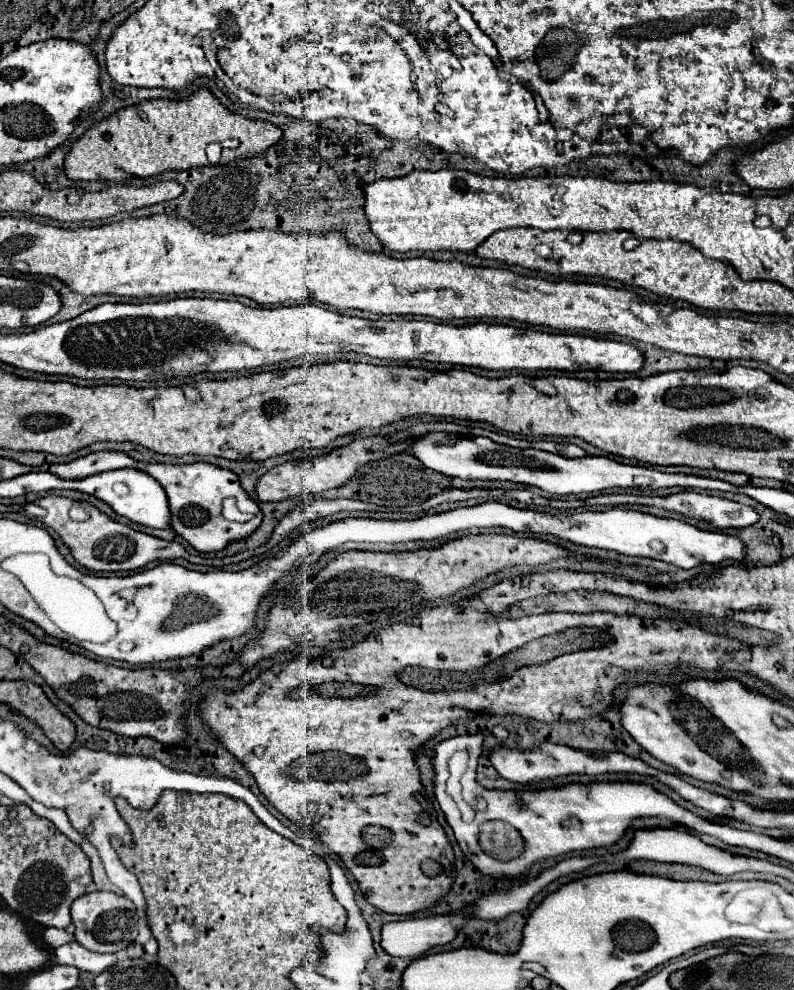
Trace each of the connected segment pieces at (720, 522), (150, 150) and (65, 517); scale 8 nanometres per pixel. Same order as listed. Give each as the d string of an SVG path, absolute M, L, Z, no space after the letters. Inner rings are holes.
M697 492L671 494L671 510L695 520L709 522L721 530L747 528L759 520L759 514L751 506Z
M199 88L185 100L145 100L95 122L65 156L65 174L71 180L149 178L165 170L185 170L209 164L205 146L211 142L227 138L239 140L237 148L221 152L221 164L227 164L229 160L257 156L257 152L263 152L263 148L269 148L269 144L275 144L281 136L283 132L279 126L233 114L207 88Z
M45 496L45 498L39 498L37 504L47 510L47 516L41 522L45 522L45 526L53 528L61 536L65 546L71 550L73 558L87 570L93 570L93 572L137 570L155 560L175 560L179 554L177 542L167 542L167 540L137 532L131 526L119 524L119 522L107 518L103 512L93 508L91 504L83 504L83 508L89 514L89 518L83 522L69 518L69 510L75 504L75 500L61 498L61 496Z

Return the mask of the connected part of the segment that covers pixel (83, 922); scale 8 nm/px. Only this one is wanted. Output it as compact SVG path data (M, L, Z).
M91 892L77 898L71 906L71 916L75 924L75 938L81 946L93 952L119 952L135 942L139 932L139 916L129 898L117 896L113 892Z

